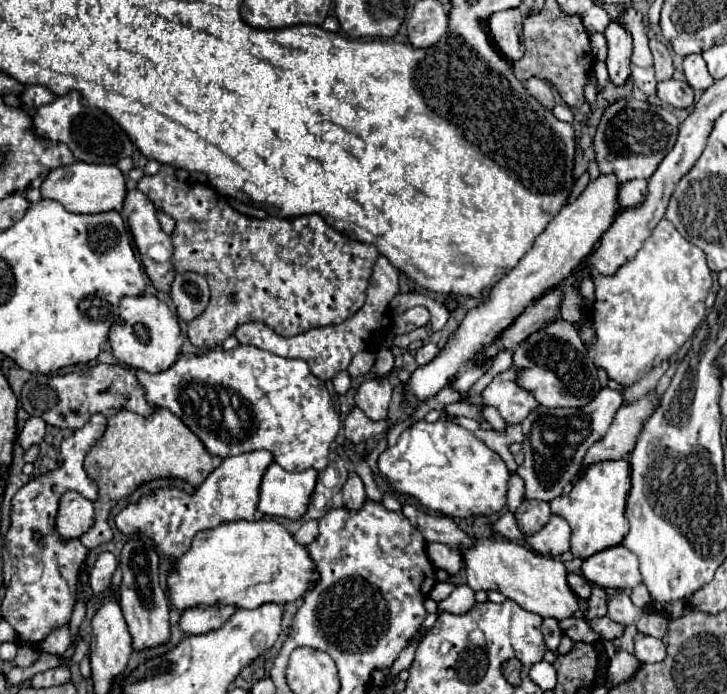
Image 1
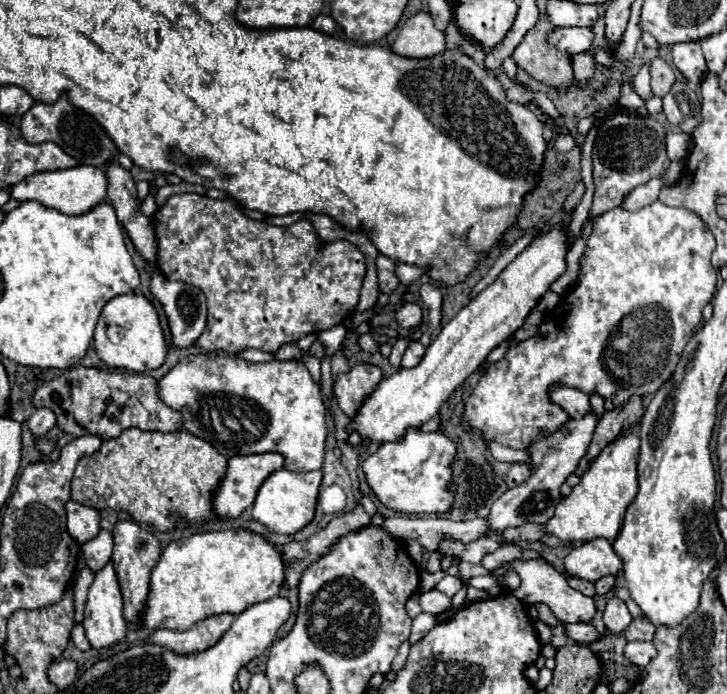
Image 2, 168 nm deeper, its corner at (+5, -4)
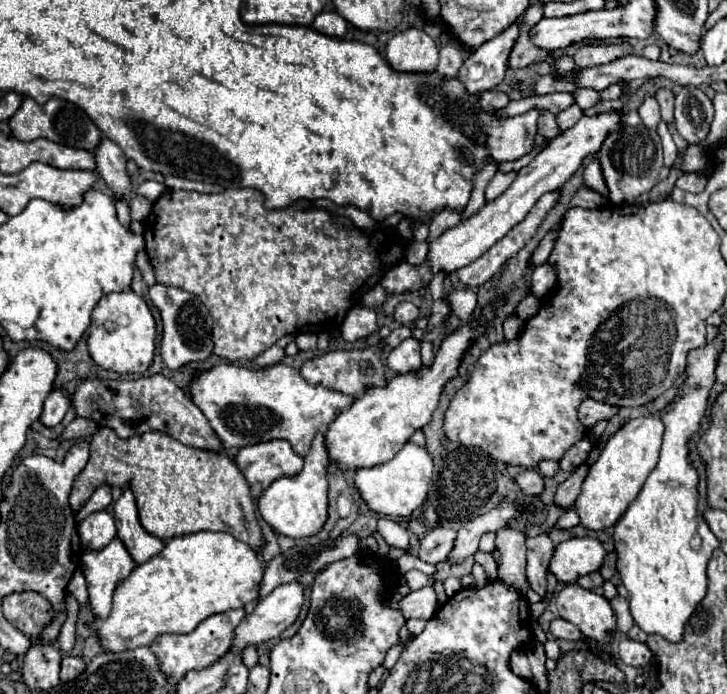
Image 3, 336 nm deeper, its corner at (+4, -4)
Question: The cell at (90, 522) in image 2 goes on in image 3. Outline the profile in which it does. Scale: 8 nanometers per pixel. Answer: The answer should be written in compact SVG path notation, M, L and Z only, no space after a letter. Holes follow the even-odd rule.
M105 485L105 487L99 487L91 499L75 513L75 519L77 523L81 523L85 517L89 517L91 513L97 513L97 511L105 511L107 507L111 505L111 489Z

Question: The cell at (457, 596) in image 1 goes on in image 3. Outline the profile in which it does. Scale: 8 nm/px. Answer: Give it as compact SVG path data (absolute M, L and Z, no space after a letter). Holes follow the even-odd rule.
M431 585L419 589L419 591L413 591L409 595L405 595L399 603L399 609L403 611L405 619L431 619L437 611L437 595L435 595L435 589Z

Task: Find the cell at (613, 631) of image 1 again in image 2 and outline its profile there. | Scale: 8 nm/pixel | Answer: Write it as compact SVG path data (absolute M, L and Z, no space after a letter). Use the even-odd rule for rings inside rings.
M572 623L572 625L566 625L566 635L572 641L582 643L582 645L590 645L592 641L596 641L600 637L598 631L594 629L594 625L590 625L590 623Z

